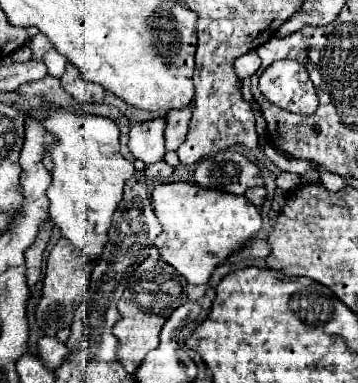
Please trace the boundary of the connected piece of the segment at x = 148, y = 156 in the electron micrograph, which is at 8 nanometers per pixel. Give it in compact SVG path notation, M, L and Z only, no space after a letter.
M154 119L154 121L144 121L136 123L130 127L128 133L128 149L130 153L144 161L146 165L162 161L164 157L164 119Z

